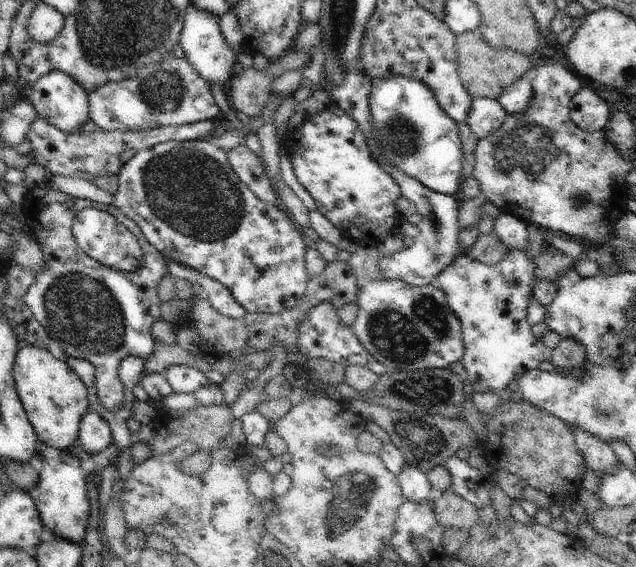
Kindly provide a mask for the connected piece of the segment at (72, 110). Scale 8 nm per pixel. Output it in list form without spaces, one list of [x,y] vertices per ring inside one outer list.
[[[52,71],[32,85],[30,103],[32,103],[37,117],[44,119],[48,124],[61,131],[83,130],[84,125],[89,121],[89,95],[66,72]]]

